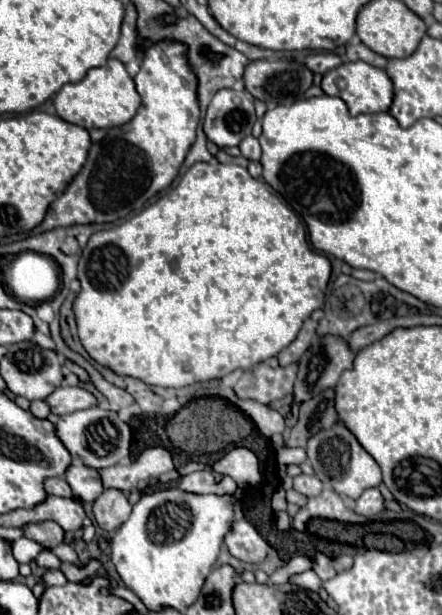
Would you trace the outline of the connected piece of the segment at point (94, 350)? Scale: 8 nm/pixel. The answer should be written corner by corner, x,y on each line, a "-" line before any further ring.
195,163
179,181
175,189
163,195
157,203
143,209
139,215
129,219
127,223
97,231
89,237
87,247
79,259
79,281
81,293
73,303
79,339
89,353
91,359
97,363
111,367
117,375
129,375
135,379
145,381
147,385
159,387
187,387
191,383
219,379
223,375
233,373
235,369
247,369
261,361
275,357
281,349
295,341
303,321
323,305
325,289
331,277
331,263
325,255
311,251
307,243
305,225
301,219
275,195
265,181
253,179
247,169
233,165
233,163

